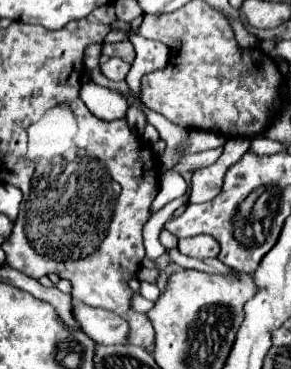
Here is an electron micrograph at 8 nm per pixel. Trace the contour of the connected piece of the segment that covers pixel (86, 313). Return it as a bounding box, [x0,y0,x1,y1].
[74,301,130,345]

